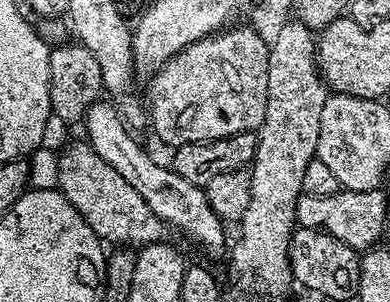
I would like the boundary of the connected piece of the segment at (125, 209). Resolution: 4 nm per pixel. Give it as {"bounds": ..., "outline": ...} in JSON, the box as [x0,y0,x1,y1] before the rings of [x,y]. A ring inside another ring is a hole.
{"bounds":[57,141,168,248],"outline":[[[85,141],[74,142],[58,158],[57,189],[69,200],[72,208],[84,216],[88,228],[96,232],[103,243],[129,244],[134,248],[150,246],[154,242],[161,242],[167,237],[168,227],[162,222],[148,204],[144,204],[144,196],[112,168]]]}

